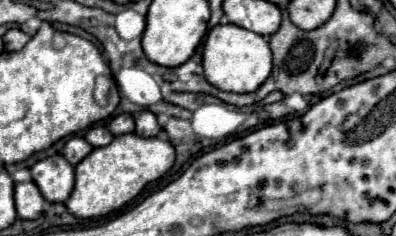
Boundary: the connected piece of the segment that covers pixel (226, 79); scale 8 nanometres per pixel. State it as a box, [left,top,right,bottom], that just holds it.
[202,24,272,94]

